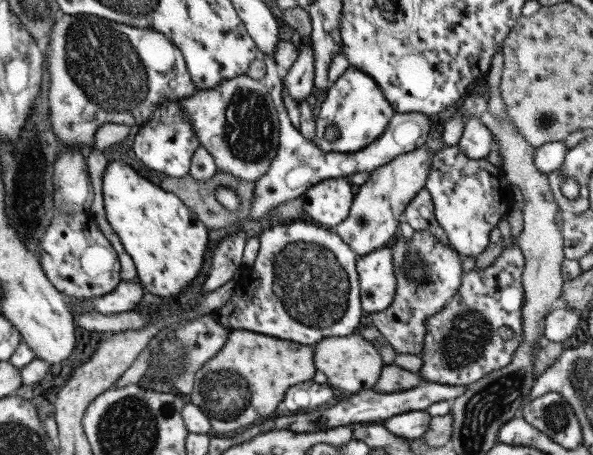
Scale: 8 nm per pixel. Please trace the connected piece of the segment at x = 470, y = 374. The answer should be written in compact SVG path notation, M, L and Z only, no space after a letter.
M510 244L491 266L482 270L473 269L463 274L459 292L440 312L429 316L425 322L426 338L424 338L424 350L420 354L423 365L419 370L419 375L425 382L467 386L478 382L485 374L510 364L512 355L524 340L521 317L525 299L522 286L524 268L525 258L522 249L518 248L518 244Z

